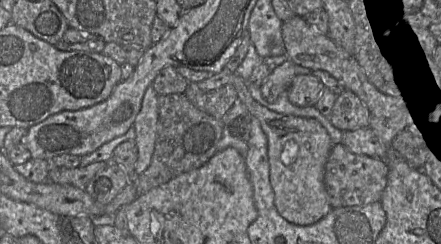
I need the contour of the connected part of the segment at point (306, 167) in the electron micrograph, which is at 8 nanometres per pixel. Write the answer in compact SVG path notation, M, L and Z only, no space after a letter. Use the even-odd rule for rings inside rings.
M235 73L212 74L196 85L206 92L232 85L236 89L238 100L246 106L249 114L260 122L267 137L274 204L283 219L294 225L308 226L330 212L332 208L324 185L324 171L333 143L325 128L316 119L283 115L267 109L252 98L248 83Z

